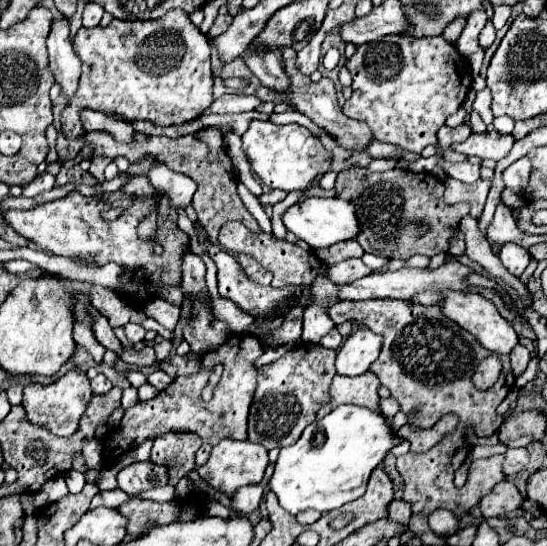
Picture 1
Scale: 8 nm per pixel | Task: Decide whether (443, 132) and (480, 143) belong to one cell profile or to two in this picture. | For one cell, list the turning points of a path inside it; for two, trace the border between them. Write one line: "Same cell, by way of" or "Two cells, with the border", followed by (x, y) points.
Two cells, with the border (450, 147), (452, 144), (463, 142), (468, 136), (470, 136), (471, 133), (473, 133), (473, 131)

